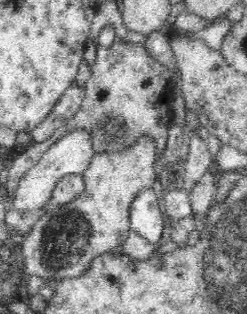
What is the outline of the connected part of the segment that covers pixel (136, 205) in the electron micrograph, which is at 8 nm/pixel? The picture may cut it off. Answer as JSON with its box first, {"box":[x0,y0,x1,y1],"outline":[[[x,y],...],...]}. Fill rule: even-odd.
{"box":[128,186,163,243],"outline":[[[143,186],[133,196],[128,210],[130,226],[153,243],[163,240],[163,221],[159,203],[161,201],[156,190],[151,186]]]}

